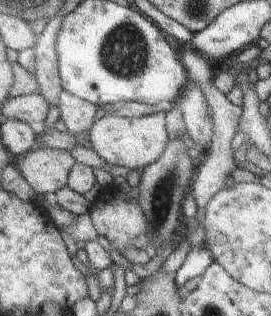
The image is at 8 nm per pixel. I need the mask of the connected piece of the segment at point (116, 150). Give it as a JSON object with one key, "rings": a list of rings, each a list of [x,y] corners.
{"rings":[[[154,113],[147,117],[132,117],[131,119],[105,114],[93,124],[89,138],[92,148],[107,162],[126,166],[131,171],[142,169],[160,160],[169,145],[166,113]]]}

